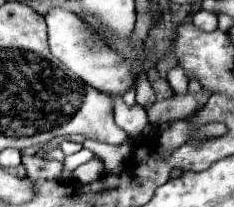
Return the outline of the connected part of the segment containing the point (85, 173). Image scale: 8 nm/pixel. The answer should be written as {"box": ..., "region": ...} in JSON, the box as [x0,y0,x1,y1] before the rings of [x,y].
{"box":[73,156,103,182],"region":[[[95,156],[86,164],[77,167],[73,172],[78,182],[93,182],[103,176],[103,162],[95,161]]]}

